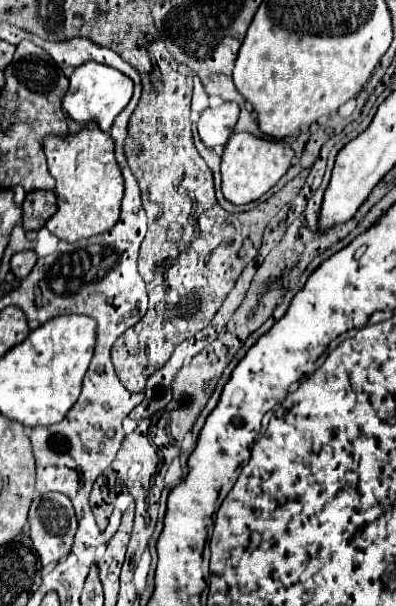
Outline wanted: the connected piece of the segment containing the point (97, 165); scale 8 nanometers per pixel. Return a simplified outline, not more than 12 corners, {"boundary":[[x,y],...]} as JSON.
{"boundary":[[93,122],[43,138],[65,242],[119,220],[115,142]]}

